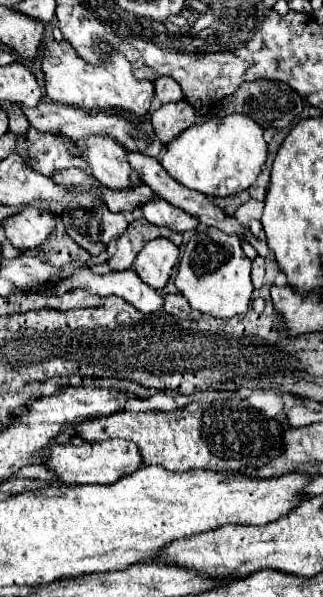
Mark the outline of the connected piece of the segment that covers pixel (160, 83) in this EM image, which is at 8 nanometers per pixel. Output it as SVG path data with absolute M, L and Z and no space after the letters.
M159 77L155 81L155 97L161 103L171 103L171 101L183 99L183 93L181 93L179 85L171 77Z

